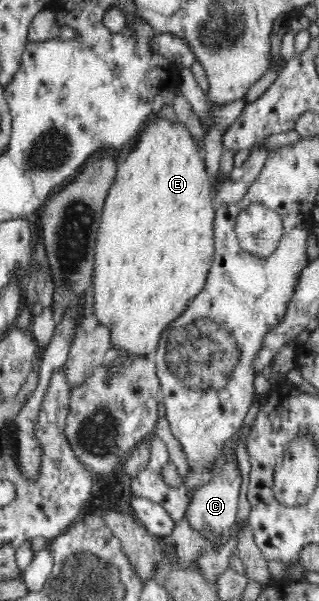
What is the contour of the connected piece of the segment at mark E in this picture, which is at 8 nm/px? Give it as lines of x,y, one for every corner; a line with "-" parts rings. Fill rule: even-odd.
156,117
140,132
139,139
136,140
133,149
118,160
117,172
106,196
100,225
97,231
95,243
95,256
93,261
93,287
94,303
93,310
99,325
109,329
109,340
111,345
118,347
118,351
128,353
128,355
138,355
138,357
148,357
154,355
159,344
162,343
163,333
169,325
182,315
188,304
202,292
207,273
212,267
213,260
213,231
212,222
215,211
212,209
212,184
211,176
206,169
203,149
200,149
197,141
191,136
191,133
179,121
169,122
165,118

